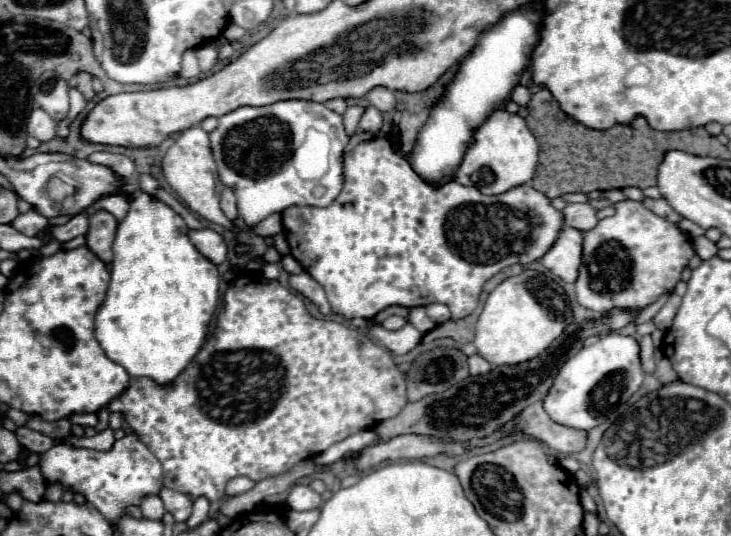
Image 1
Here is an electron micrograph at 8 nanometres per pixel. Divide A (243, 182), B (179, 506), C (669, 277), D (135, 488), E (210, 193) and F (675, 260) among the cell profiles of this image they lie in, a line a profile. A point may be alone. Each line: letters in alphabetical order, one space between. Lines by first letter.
A
B
C F
D
E

